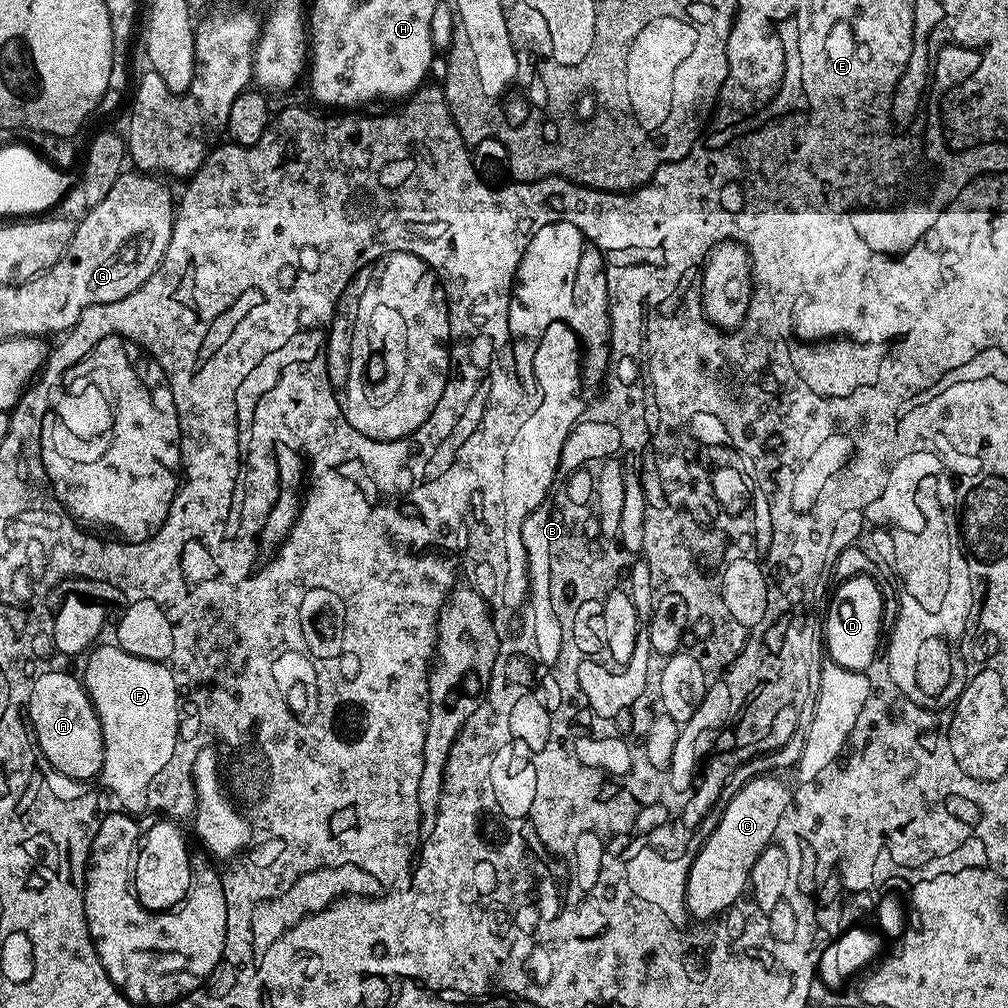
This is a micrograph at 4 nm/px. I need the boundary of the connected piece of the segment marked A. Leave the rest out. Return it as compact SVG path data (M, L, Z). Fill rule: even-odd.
M41 672L31 681L26 719L45 760L50 762L54 771L72 780L89 782L106 764L104 735L96 708L84 689L81 677L71 676L70 672Z

